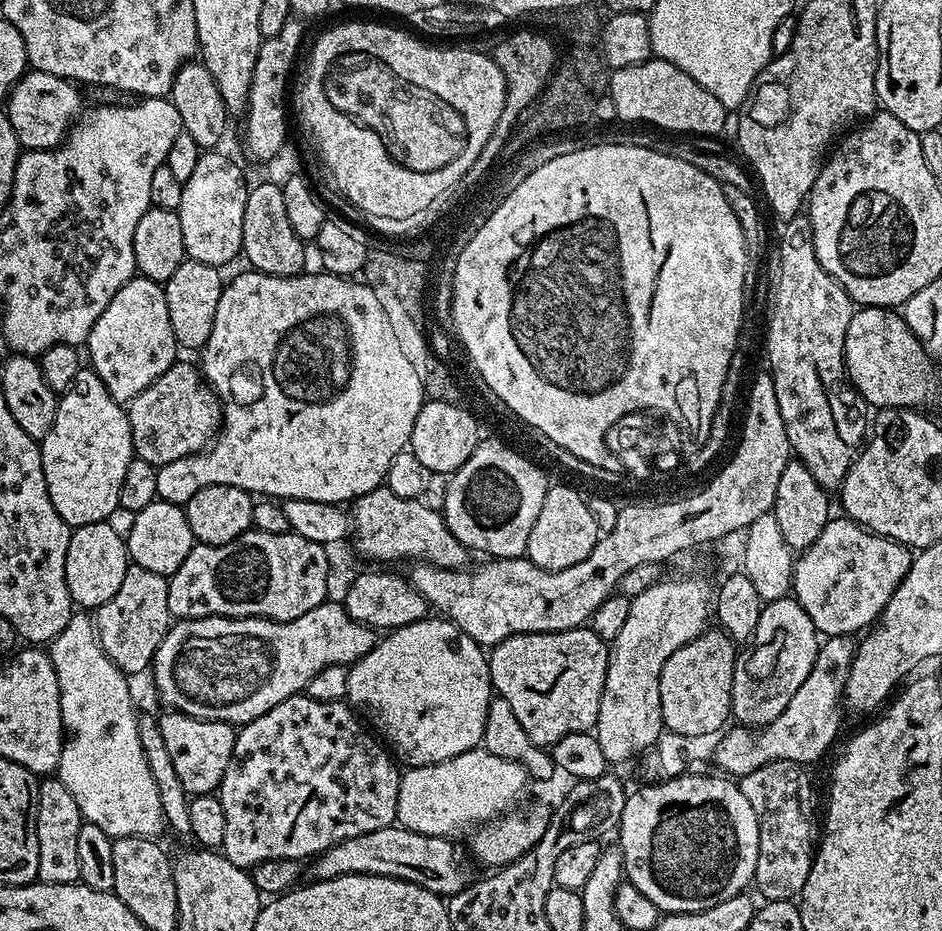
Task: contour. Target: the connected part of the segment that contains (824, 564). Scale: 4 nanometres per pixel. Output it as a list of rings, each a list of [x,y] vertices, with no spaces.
[[[829,519],[818,542],[799,553],[792,569],[791,595],[825,637],[852,636],[859,628],[875,625],[886,602],[906,578],[913,557],[903,544],[869,532],[855,520],[839,519]]]

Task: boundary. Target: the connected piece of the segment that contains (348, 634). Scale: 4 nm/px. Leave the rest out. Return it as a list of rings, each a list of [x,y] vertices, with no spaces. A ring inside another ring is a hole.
[[[325,602],[319,604],[314,610],[302,614],[302,618],[294,618],[287,622],[283,620],[261,620],[254,616],[245,616],[243,618],[237,618],[235,616],[207,616],[206,618],[198,618],[197,620],[176,620],[169,627],[164,641],[158,646],[150,669],[150,676],[156,679],[156,692],[160,695],[161,702],[165,704],[163,707],[173,712],[181,712],[187,716],[193,716],[199,720],[217,720],[223,724],[243,726],[250,723],[254,718],[266,714],[266,710],[278,706],[278,702],[303,693],[308,687],[310,678],[314,678],[314,674],[318,674],[318,670],[324,670],[326,666],[334,666],[335,664],[343,664],[345,666],[355,664],[367,652],[375,649],[378,643],[377,633],[369,628],[368,625],[358,622],[354,618],[350,618],[350,614],[344,608],[343,603],[332,603]]]

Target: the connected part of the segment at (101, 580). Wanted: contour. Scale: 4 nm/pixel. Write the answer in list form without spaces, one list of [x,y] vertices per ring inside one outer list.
[[[111,523],[87,524],[75,529],[66,550],[66,586],[73,605],[84,610],[101,608],[122,586],[129,566],[128,546],[123,535],[111,528]]]

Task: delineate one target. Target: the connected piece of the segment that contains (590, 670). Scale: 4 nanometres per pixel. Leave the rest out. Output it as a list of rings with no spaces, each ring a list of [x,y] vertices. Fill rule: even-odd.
[[[588,626],[561,632],[518,634],[491,649],[492,656],[487,657],[488,679],[495,695],[510,702],[515,717],[534,743],[551,746],[558,742],[558,738],[566,738],[566,734],[592,732],[595,729],[606,682],[609,651],[606,641],[598,638],[598,634],[594,634]]]

